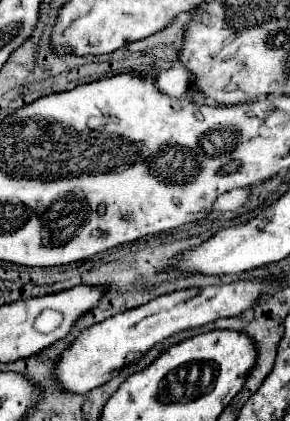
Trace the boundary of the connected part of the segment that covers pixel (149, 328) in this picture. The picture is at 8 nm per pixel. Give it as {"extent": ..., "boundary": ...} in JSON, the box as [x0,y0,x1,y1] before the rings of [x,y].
{"extent":[54,281,258,393],"boundary":[[[238,281],[230,285],[204,287],[204,289],[184,289],[172,295],[160,295],[146,305],[122,311],[118,315],[108,317],[102,323],[96,323],[84,329],[68,349],[60,353],[58,363],[54,365],[54,379],[66,393],[88,393],[98,385],[108,383],[118,371],[142,357],[156,343],[172,337],[174,333],[196,329],[220,317],[234,317],[250,309],[250,301],[254,301],[254,293],[258,293],[258,285],[248,285],[250,281]]]}

